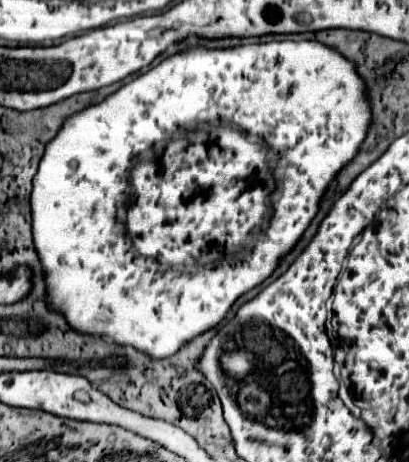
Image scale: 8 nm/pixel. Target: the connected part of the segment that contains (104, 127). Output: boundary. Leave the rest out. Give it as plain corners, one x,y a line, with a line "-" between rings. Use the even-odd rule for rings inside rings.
271,41
271,43
243,45
231,49
191,47
165,59
155,69
147,71
145,75
139,75
129,85
123,85
103,103
87,107
87,111
79,111
79,115
73,115
63,125
63,131
51,141
51,145
47,145
47,151
39,163
39,171
33,179
31,213
33,213
33,239
47,279
49,307
61,311
67,317
67,321
71,321
71,327
75,327
81,333
109,337
121,345
133,345
149,353
149,357
153,359
163,359
173,355
175,351
179,351
183,343
215,327
225,317
225,313
239,295
253,289
273,273
279,257
285,255
309,227
311,219
319,209
319,201
327,191
327,183
331,183
331,179
335,179
341,167
357,155
365,139
369,119
371,119
371,107
367,101
367,89
363,79
359,79
355,65
343,59
341,55
335,55
331,47
323,47
321,43
-
175,129
185,131
185,135
175,139
-
261,141
265,142
271,153
279,157
275,165
269,163
267,149
263,147
-
127,202
129,202
127,219
123,221
117,217
117,209
-
263,215
267,217
267,239
259,235
263,231
261,223

